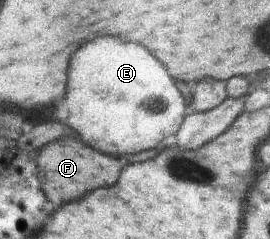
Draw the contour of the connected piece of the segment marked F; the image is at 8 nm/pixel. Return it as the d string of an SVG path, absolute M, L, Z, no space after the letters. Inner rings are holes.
M61 137L48 142L39 149L35 162L41 171L41 190L56 208L74 197L82 197L82 193L90 189L114 185L122 171L122 163L118 159L112 159L104 153L98 153L96 149L90 149L74 137Z

